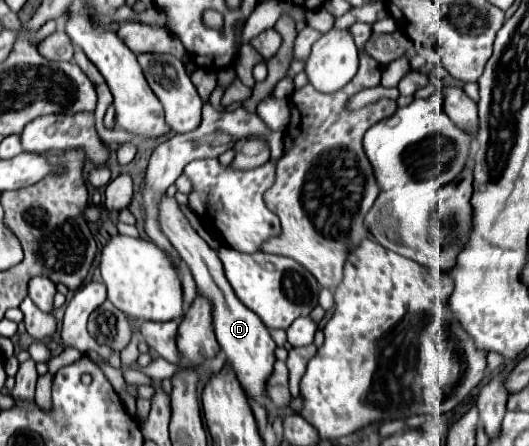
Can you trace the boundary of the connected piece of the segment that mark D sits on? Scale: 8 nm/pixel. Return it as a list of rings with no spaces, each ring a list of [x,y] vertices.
[[[165,195],[159,209],[161,209],[159,223],[163,227],[163,233],[169,237],[171,245],[177,249],[177,253],[183,257],[183,261],[189,265],[191,275],[197,283],[197,293],[211,303],[213,331],[215,331],[215,337],[217,337],[221,351],[225,353],[225,357],[233,365],[233,371],[237,373],[237,379],[247,389],[247,393],[255,399],[265,399],[263,385],[273,371],[273,363],[275,363],[273,351],[277,347],[275,341],[271,339],[263,321],[235,297],[235,293],[233,293],[233,289],[223,273],[223,265],[217,257],[217,253],[193,231],[193,227],[187,223],[185,215],[181,213],[177,201],[173,197]]]

